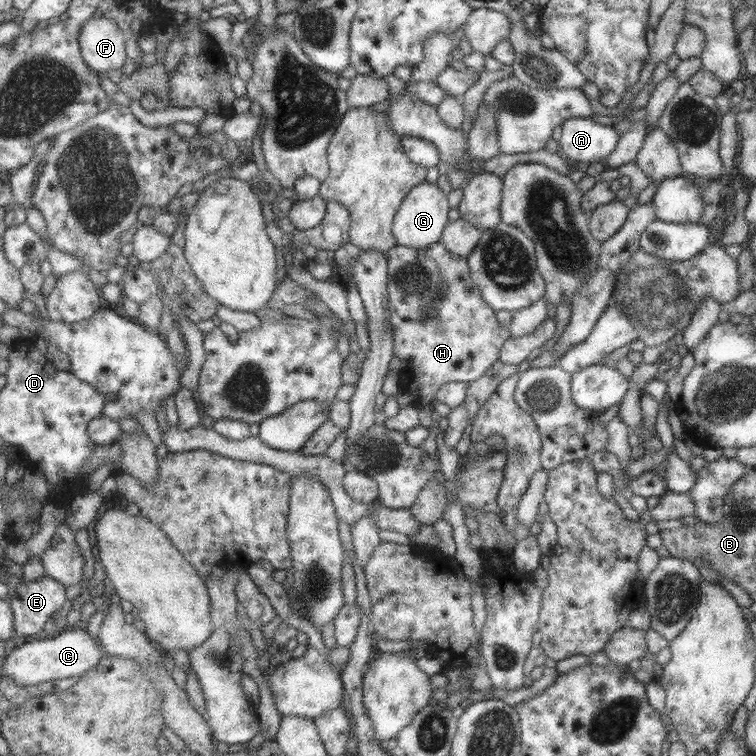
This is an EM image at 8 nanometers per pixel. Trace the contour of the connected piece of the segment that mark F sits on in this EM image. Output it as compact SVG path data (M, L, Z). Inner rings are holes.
M110 18L86 22L80 38L86 63L103 75L109 70L122 69L127 64L128 37L128 32Z

